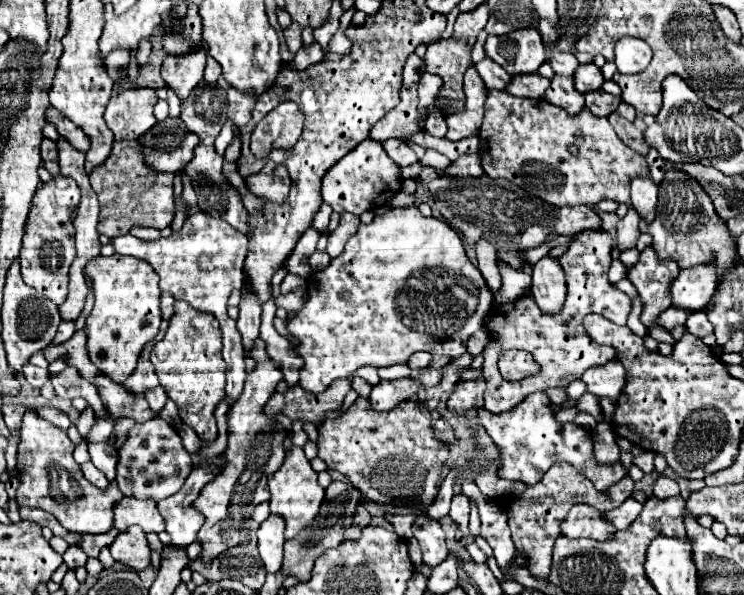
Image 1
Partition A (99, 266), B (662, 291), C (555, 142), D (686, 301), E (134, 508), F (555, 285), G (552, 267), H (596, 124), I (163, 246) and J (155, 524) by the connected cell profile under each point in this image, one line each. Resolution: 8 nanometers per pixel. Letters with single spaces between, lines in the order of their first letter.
A
B
C H
D
E J
F G
I

